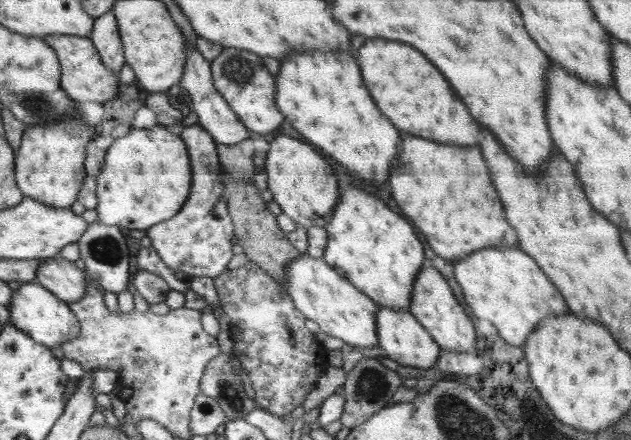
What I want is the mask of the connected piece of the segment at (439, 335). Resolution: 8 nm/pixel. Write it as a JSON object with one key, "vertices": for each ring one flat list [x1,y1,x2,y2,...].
{"vertices":[[427,261,424,269,421,269,416,281,413,299,409,313,414,315,420,323,427,329,428,334,438,343,440,347,447,351,457,353,470,353,476,345,476,335,474,335,474,325,452,295,452,289,444,281,444,277,432,267]]}

